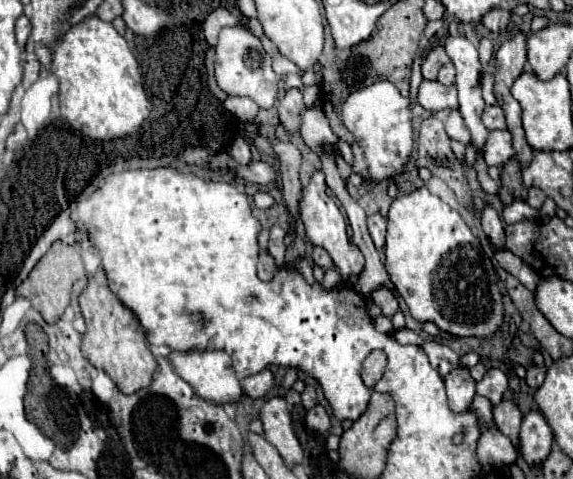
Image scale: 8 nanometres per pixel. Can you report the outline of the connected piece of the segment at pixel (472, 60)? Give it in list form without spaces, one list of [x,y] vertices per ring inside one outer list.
[[[448,36],[444,40],[444,50],[448,58],[452,60],[452,64],[456,66],[456,88],[458,88],[460,114],[472,132],[474,148],[482,148],[482,142],[486,140],[488,130],[484,128],[480,120],[482,110],[484,110],[484,100],[480,94],[482,66],[478,60],[478,50],[470,40],[462,36]]]

